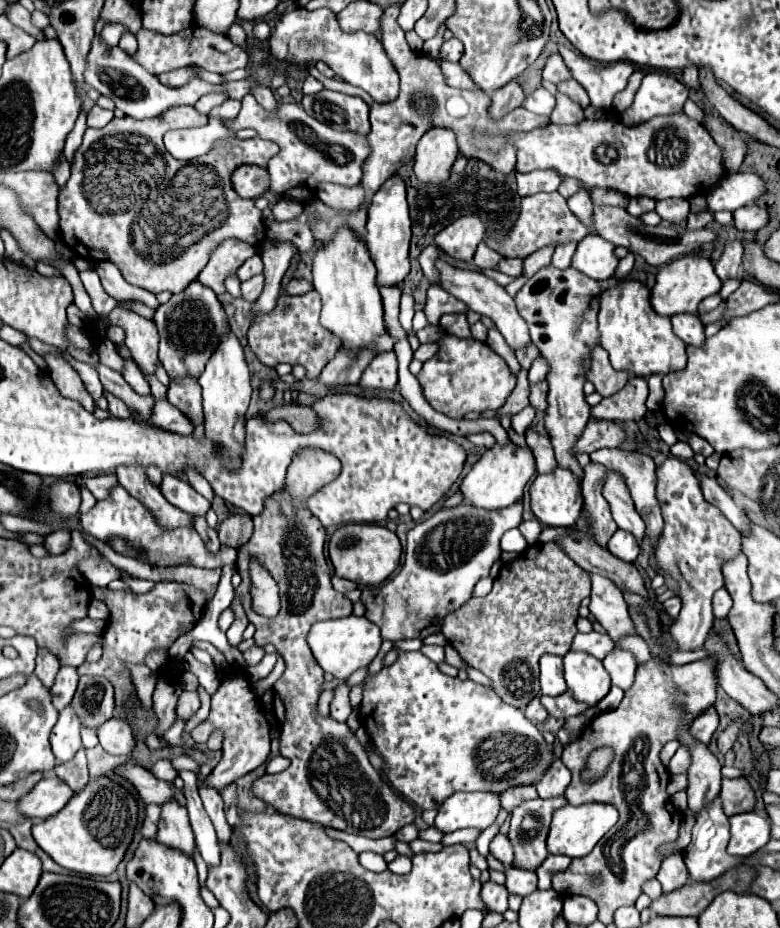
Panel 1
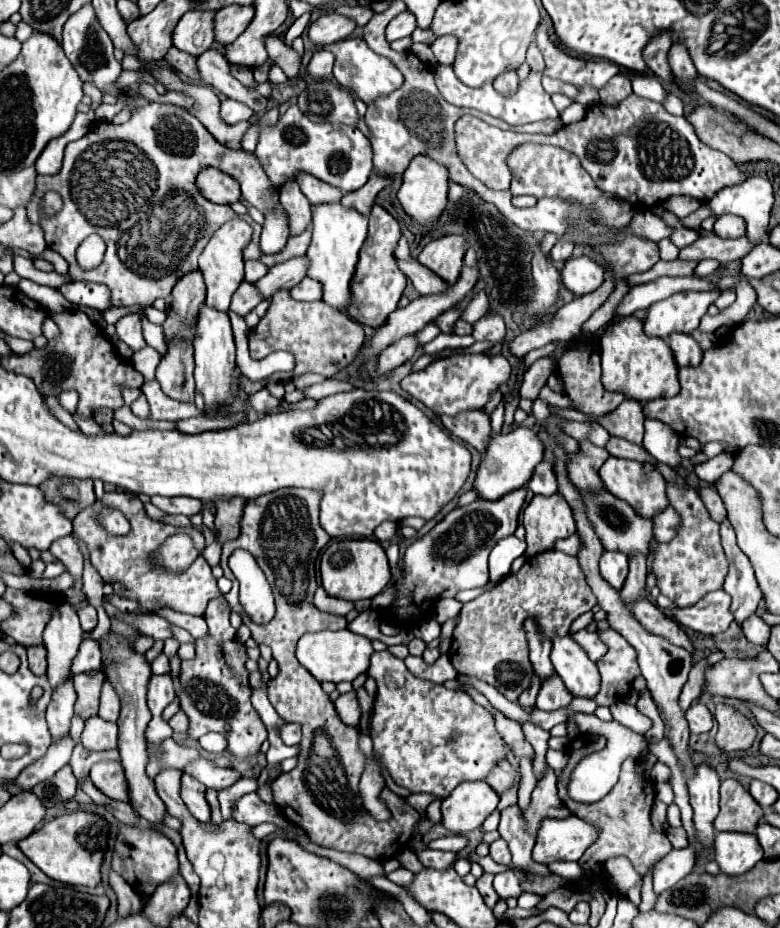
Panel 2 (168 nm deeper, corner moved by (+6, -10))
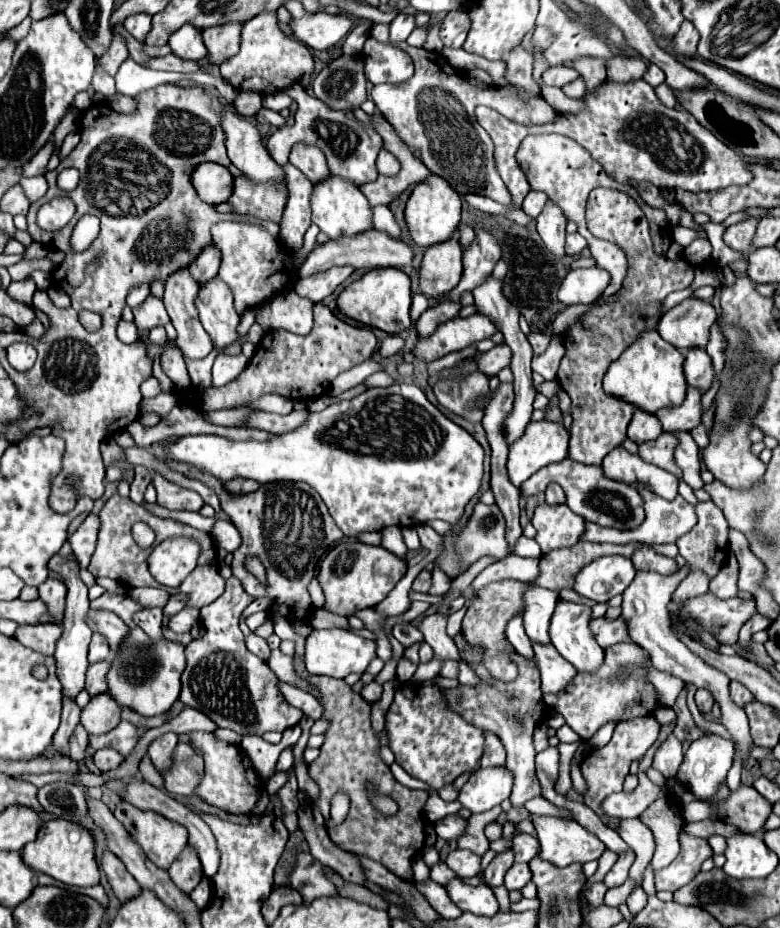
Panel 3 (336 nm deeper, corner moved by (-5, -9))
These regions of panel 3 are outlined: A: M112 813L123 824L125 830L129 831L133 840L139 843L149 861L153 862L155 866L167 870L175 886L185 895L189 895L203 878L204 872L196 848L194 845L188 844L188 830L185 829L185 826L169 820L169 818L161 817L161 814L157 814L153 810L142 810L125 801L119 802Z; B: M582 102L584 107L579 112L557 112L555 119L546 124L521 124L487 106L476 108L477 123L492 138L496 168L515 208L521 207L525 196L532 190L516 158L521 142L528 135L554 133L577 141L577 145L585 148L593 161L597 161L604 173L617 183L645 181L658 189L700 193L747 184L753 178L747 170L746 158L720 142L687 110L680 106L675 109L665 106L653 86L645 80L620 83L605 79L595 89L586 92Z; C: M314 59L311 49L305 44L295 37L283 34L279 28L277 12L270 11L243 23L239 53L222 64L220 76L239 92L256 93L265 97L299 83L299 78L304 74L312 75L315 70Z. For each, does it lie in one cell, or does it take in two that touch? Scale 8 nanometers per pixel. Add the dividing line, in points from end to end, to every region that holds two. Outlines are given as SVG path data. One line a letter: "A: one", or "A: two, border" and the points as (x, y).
A: two, border (187, 842), (168, 866), (167, 870)
B: one
C: one

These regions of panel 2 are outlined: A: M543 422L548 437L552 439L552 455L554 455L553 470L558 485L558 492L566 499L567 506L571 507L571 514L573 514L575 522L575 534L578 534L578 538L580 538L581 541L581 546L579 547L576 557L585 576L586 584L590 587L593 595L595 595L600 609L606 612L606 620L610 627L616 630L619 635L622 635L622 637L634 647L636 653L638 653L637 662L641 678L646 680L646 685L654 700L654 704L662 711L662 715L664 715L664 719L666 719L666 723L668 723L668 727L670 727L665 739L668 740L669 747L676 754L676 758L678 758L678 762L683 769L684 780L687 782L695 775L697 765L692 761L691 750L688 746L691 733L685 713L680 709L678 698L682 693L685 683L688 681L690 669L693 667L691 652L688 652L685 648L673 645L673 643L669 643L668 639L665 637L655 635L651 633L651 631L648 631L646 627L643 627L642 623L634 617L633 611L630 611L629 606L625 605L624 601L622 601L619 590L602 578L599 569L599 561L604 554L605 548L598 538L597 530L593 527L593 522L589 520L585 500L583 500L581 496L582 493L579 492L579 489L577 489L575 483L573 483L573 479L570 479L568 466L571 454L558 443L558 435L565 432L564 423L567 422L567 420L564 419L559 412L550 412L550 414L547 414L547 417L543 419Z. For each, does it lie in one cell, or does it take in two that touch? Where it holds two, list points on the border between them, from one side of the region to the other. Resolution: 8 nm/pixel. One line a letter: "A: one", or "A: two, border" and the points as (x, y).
A: one

